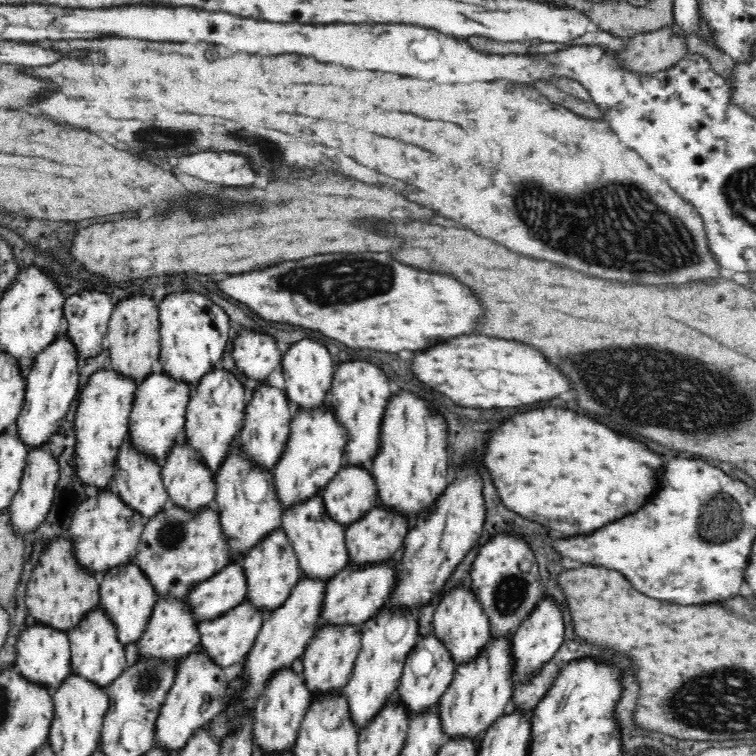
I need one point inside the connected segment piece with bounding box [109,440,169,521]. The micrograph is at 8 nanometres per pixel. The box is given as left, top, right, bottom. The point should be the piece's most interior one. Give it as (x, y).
(138, 484)

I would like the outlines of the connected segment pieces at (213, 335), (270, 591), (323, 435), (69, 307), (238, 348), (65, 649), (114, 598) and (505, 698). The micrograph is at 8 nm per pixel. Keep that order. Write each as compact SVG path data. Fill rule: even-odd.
M172 294L158 306L160 321L162 375L188 385L192 391L211 373L226 350L228 342L228 316L204 296L198 294Z
M282 530L273 532L262 544L252 549L242 565L247 582L245 602L252 606L252 609L256 609L256 613L260 613L264 619L288 600L295 586L303 579L298 559Z
M324 406L309 413L295 413L284 454L270 472L274 478L272 484L276 489L276 500L282 507L282 514L307 503L311 498L321 496L324 487L343 467L344 446L344 428L340 428L332 410Z
M82 291L65 300L63 313L64 317L66 317L66 326L68 328L66 328L64 336L72 343L79 367L83 367L93 358L103 354L113 310L114 305L111 302L111 298L104 293Z
M244 329L233 342L234 364L248 380L262 383L283 360L284 353L279 351L280 345L268 334Z
M34 625L20 633L15 670L25 682L38 685L53 694L67 682L72 673L71 649L66 633L60 633L42 625Z
M136 564L123 566L99 578L99 606L108 621L112 621L118 643L126 647L136 644L143 638L148 623L151 621L155 604L159 599L150 581L140 572Z
M493 639L477 661L455 670L453 681L448 685L439 707L436 708L442 733L449 740L478 743L499 718L508 714L514 689L510 681L513 669L510 663L509 646L510 643L503 640L497 642Z

